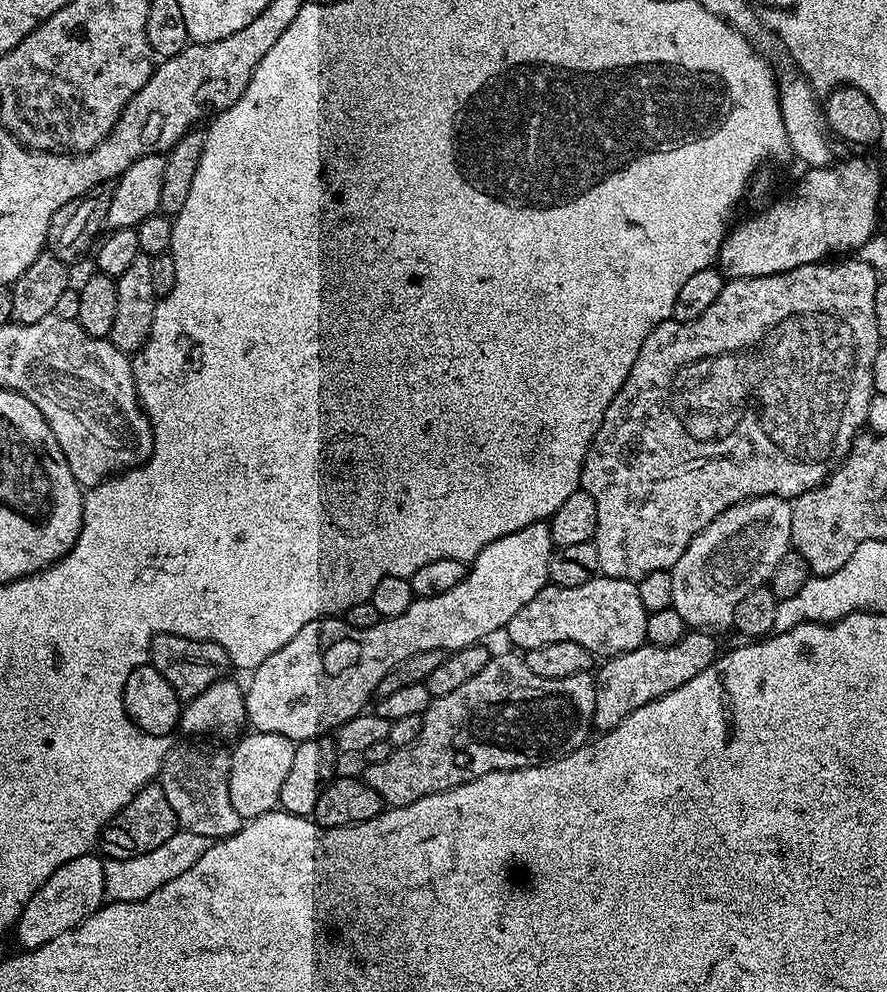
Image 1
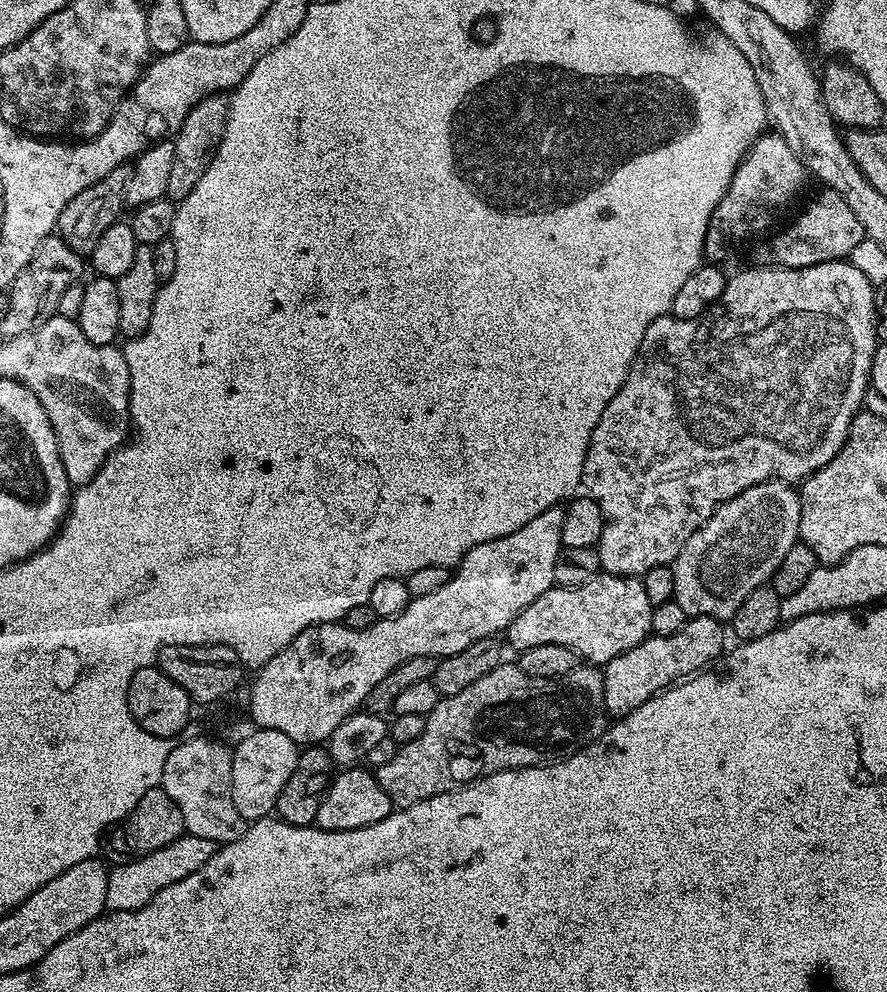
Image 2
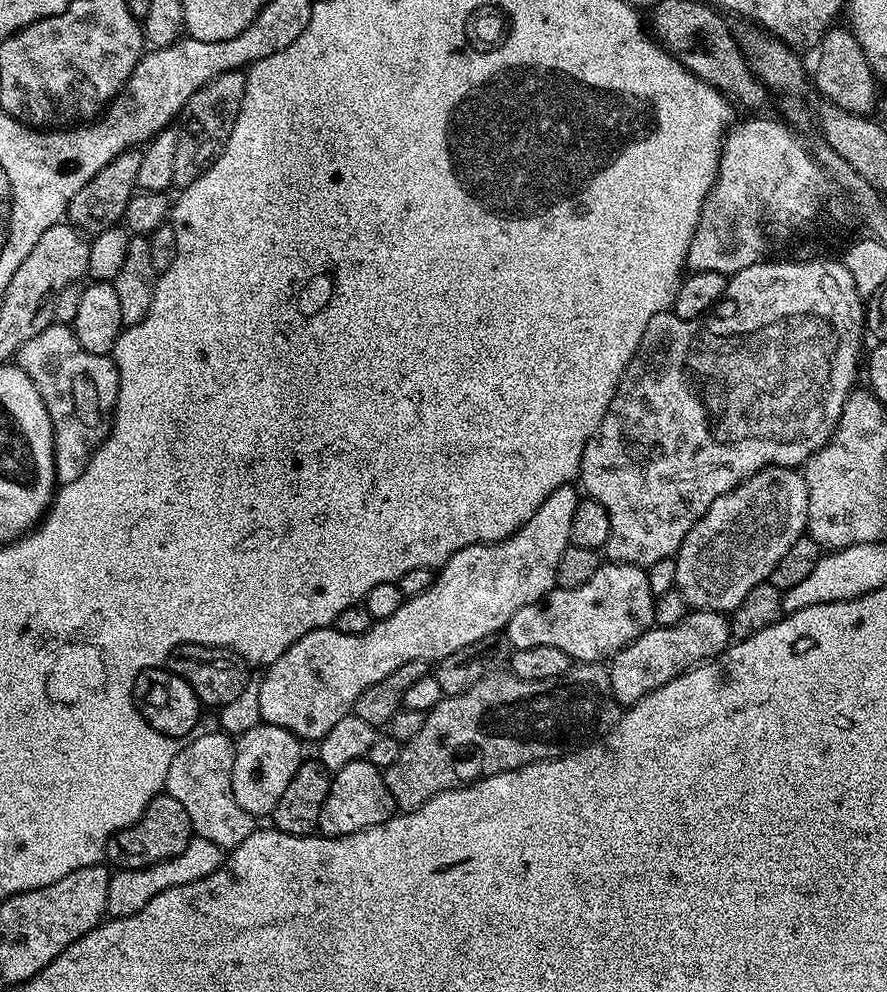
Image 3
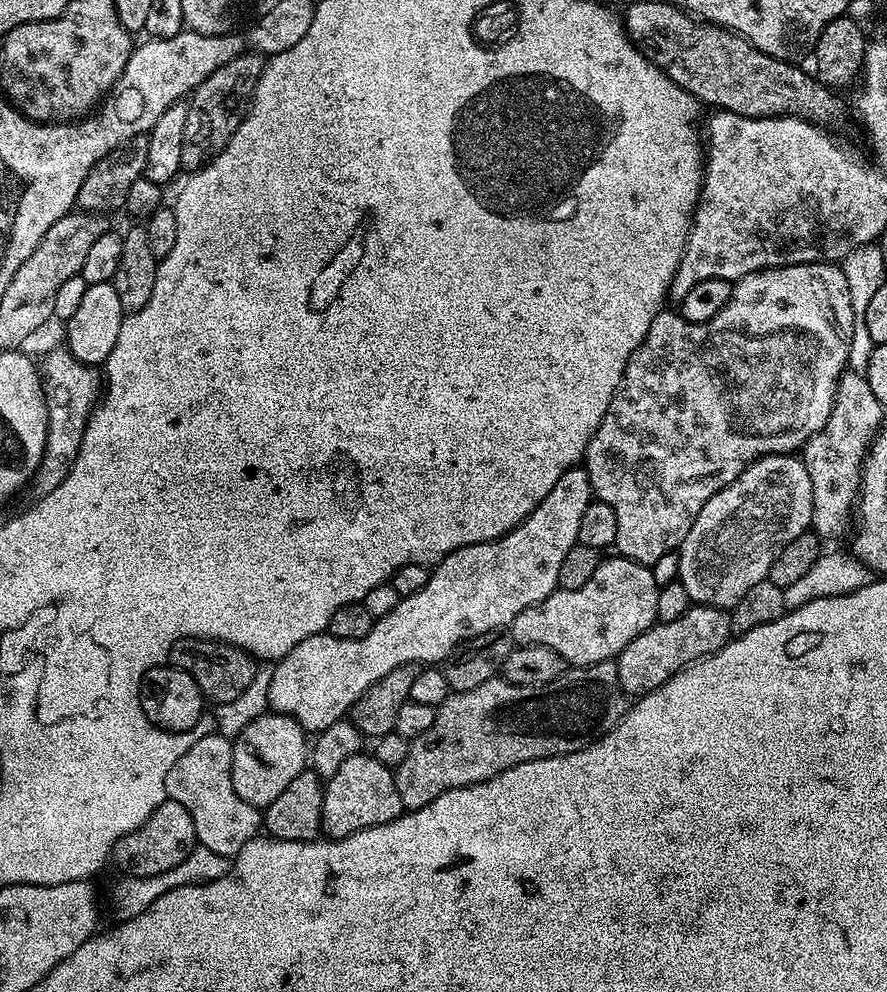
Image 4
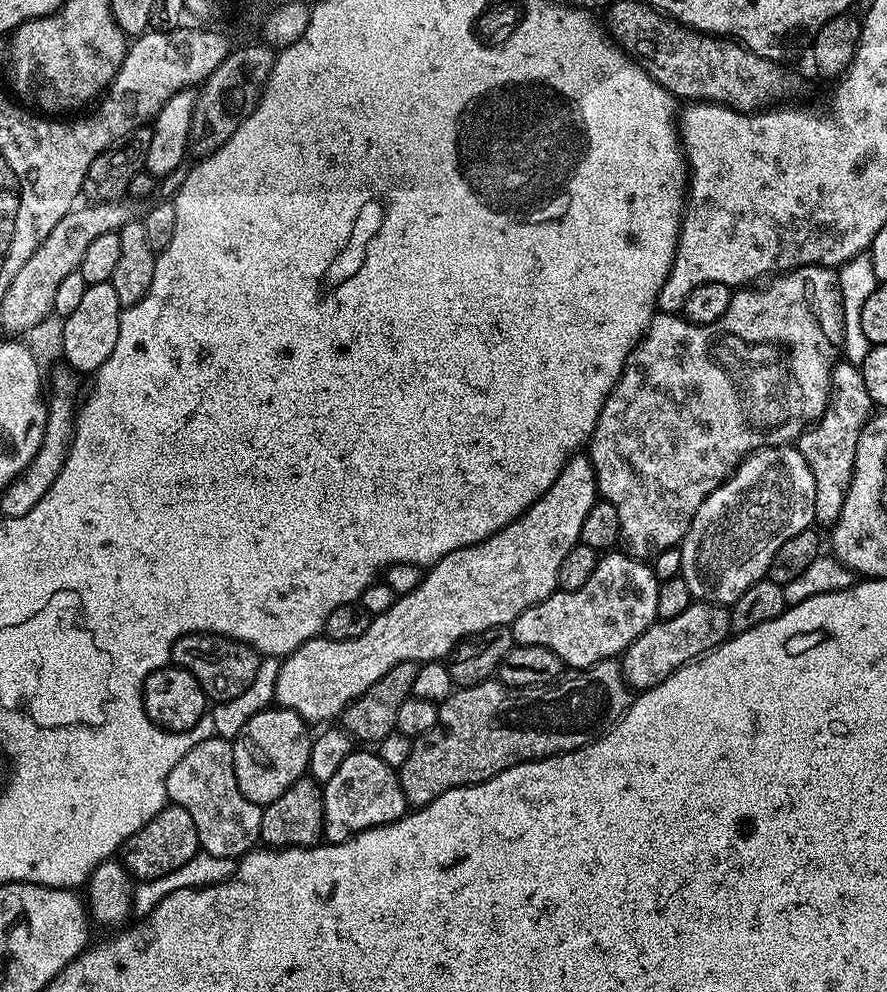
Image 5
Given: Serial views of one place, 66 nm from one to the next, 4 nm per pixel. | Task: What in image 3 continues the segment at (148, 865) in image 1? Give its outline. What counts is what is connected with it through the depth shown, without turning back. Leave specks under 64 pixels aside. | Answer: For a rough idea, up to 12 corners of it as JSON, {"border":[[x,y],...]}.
{"border":[[193,835],[186,850],[110,875],[107,915],[138,914],[162,890],[221,868],[225,849]]}

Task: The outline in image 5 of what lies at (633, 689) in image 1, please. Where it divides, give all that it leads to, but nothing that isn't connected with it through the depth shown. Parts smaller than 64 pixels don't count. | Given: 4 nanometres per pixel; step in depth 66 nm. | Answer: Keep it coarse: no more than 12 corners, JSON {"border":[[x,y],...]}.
{"border":[[725,605],[657,619],[622,654],[633,689],[652,688],[732,632]]}

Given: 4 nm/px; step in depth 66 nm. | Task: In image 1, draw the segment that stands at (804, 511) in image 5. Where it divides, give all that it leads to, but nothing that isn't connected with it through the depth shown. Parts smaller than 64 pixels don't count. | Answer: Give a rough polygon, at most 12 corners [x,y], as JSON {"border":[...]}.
{"border":[[792,505],[730,506],[671,568],[692,630],[732,628],[790,550]]}

